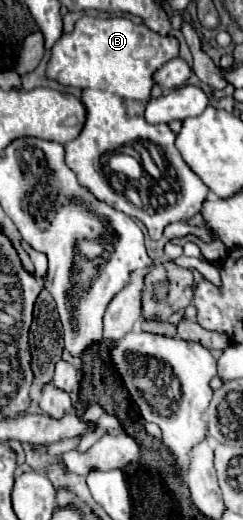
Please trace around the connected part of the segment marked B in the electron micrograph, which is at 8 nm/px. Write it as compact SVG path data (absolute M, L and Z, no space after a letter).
M82 16L72 34L62 36L50 48L46 78L72 88L100 88L122 98L148 100L154 86L152 74L178 56L174 36L158 36L146 26L136 26L126 18Z

